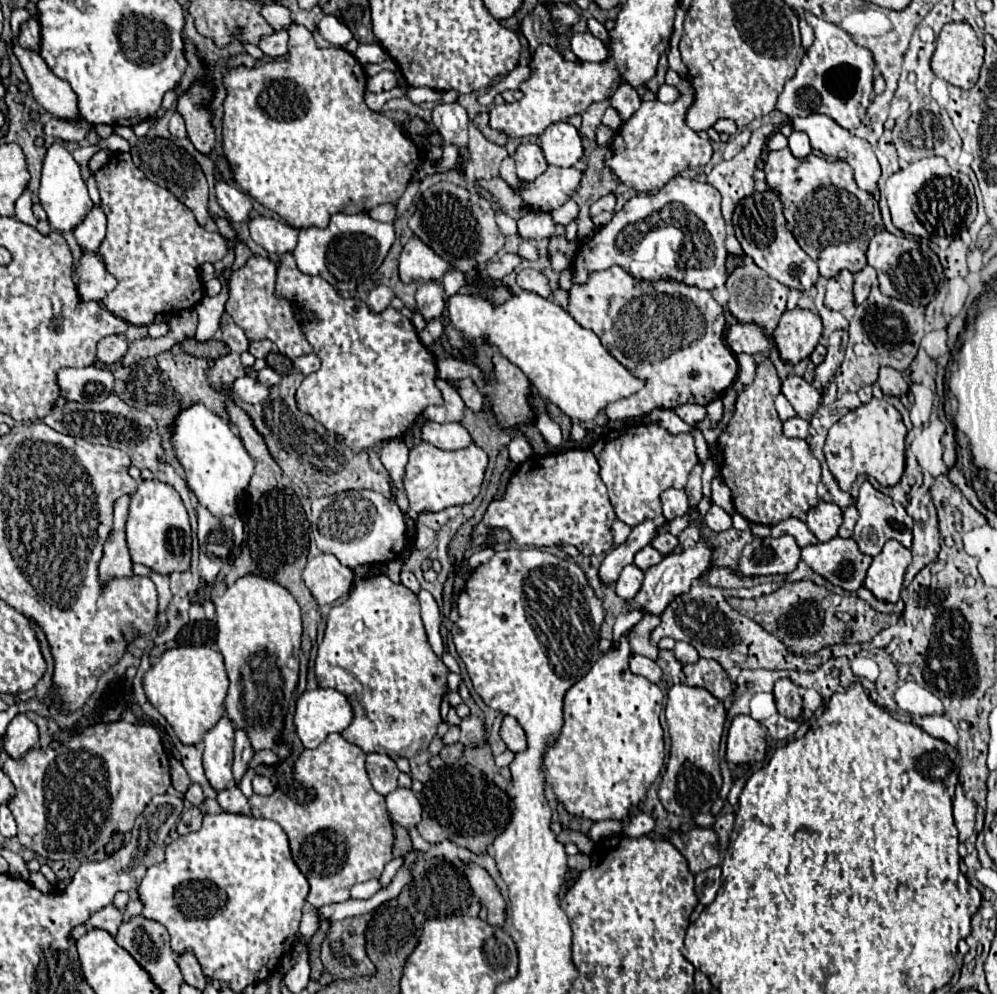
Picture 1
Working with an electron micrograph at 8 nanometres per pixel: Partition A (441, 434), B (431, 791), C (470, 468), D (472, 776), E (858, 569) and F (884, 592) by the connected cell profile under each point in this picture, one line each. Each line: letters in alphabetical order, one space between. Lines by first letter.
A
B D
C
E
F

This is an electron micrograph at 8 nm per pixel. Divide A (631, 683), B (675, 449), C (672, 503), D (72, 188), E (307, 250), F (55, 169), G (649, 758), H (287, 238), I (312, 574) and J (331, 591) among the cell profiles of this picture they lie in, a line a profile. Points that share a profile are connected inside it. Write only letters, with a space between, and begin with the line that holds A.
A G
B
C
D F
E
H
I J

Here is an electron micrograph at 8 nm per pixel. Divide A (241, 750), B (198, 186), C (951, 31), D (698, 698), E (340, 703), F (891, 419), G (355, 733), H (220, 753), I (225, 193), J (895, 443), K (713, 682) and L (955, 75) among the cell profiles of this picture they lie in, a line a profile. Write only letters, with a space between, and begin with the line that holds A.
A
B
C L
D
E
F J
G
H
I
K

